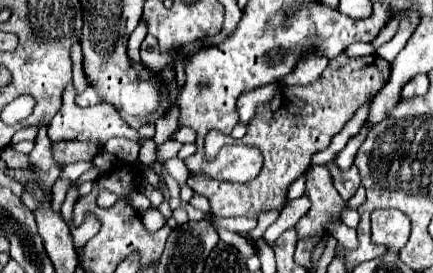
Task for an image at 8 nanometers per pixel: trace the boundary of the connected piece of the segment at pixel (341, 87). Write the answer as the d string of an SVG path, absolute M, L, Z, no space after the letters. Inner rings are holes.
M343 52L331 58L317 82L309 86L287 86L283 88L277 106L273 106L271 100L257 108L245 134L245 144L257 146L265 158L263 170L255 180L237 184L215 180L205 174L191 174L187 186L205 196L211 204L211 212L219 218L257 218L263 210L283 210L287 204L289 186L309 168L311 156L319 150L325 150L331 138L341 132L345 122L369 98L369 94L381 90L383 84L387 84L389 70L389 62L375 54L349 58Z

